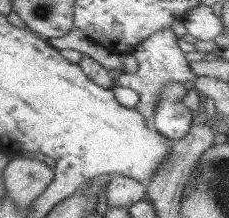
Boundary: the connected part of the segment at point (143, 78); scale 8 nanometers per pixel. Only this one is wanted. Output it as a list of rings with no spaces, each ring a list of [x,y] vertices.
[[[168,28],[151,34],[148,38],[142,40],[140,44],[137,44],[136,47],[132,48],[132,54],[138,63],[137,71],[135,73],[123,72],[115,75],[114,78],[112,76],[116,85],[136,92],[138,104],[135,105],[135,110],[143,116],[145,123],[149,123],[152,116],[154,116],[160,91],[165,84],[169,82],[184,82],[191,85],[197,77],[190,70],[190,61],[187,60],[185,53],[176,45],[177,38]]]

